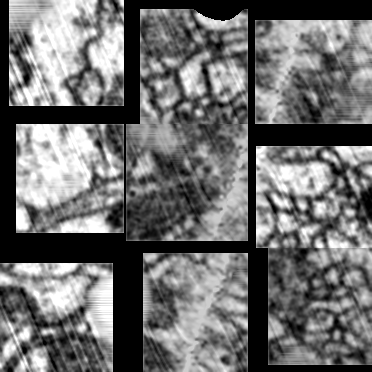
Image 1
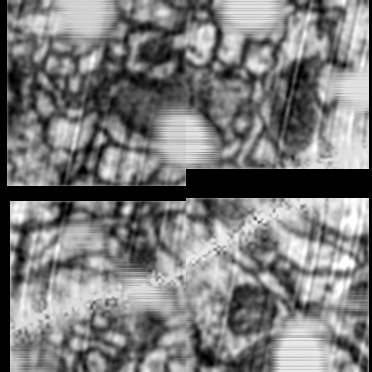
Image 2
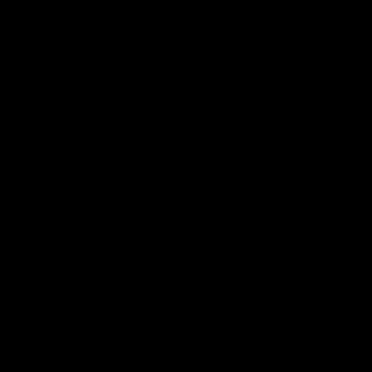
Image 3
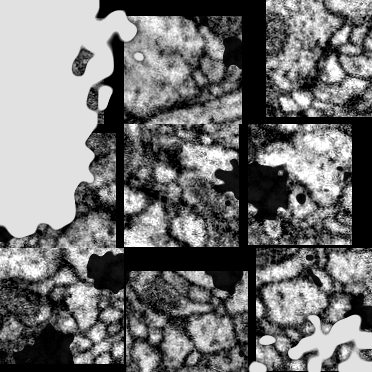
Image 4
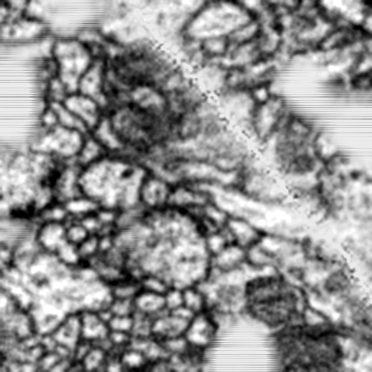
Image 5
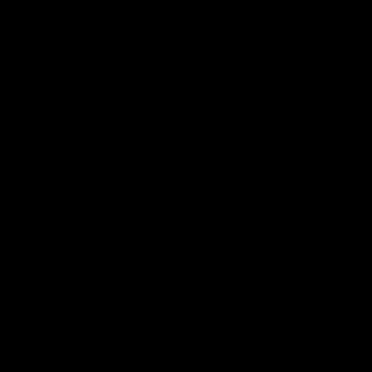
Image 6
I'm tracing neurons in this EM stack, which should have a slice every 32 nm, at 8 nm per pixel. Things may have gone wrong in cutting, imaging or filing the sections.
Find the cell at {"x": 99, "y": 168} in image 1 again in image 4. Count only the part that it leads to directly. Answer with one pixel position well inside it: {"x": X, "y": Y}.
{"x": 215, "y": 71}

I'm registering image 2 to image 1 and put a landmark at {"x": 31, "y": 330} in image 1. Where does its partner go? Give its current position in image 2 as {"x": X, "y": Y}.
{"x": 339, "y": 326}

